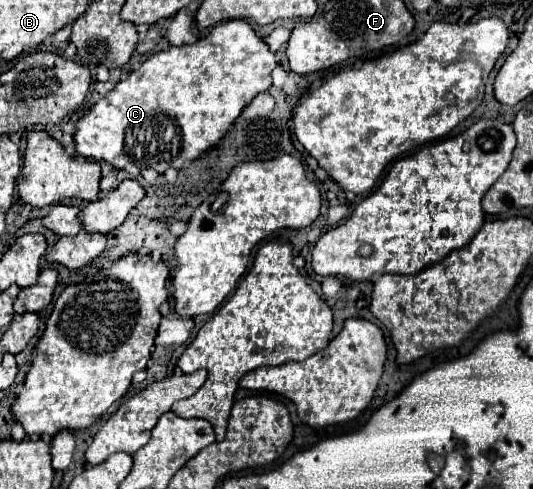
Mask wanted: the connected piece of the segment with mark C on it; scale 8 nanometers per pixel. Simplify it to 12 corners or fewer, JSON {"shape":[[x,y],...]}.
{"shape":[[244,19],[150,55],[78,121],[76,153],[182,167],[270,89]]}

